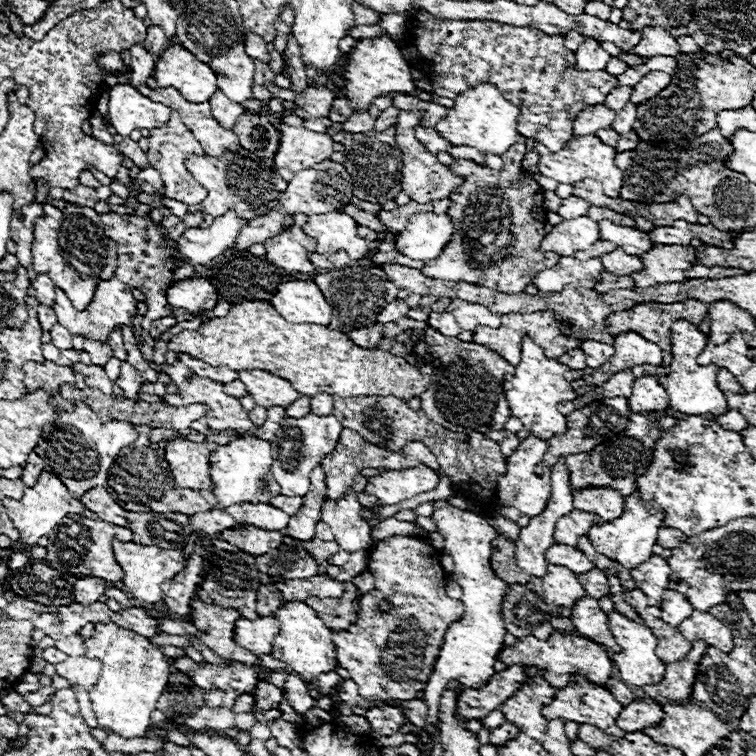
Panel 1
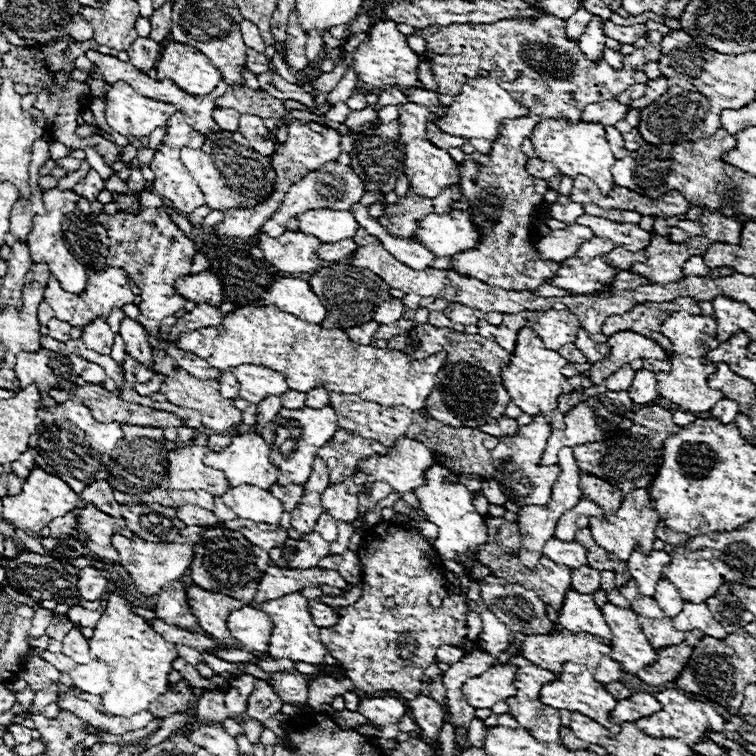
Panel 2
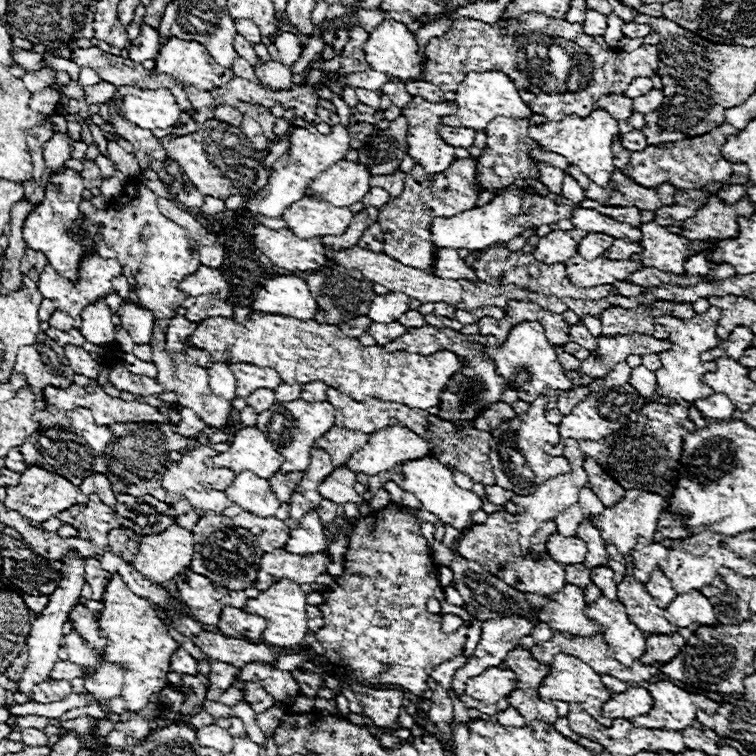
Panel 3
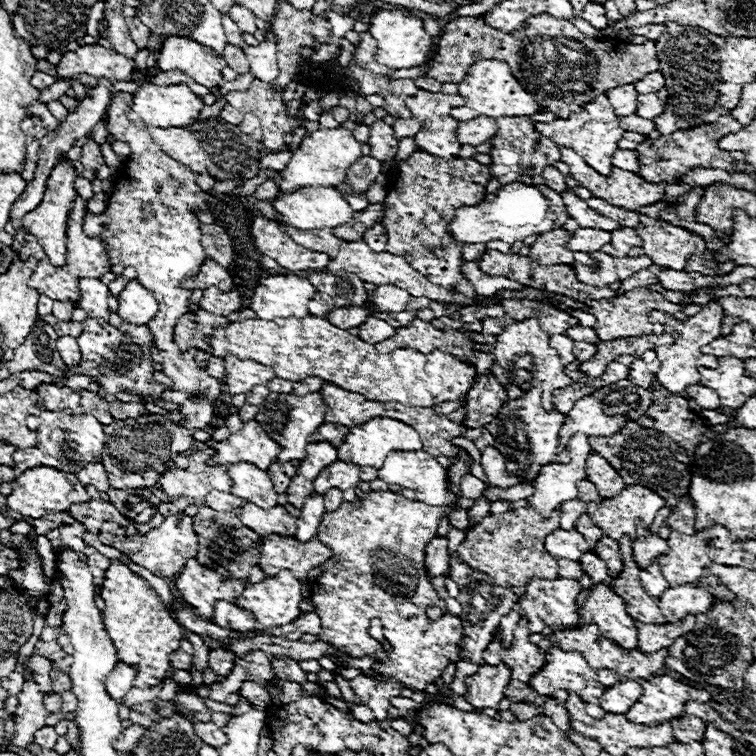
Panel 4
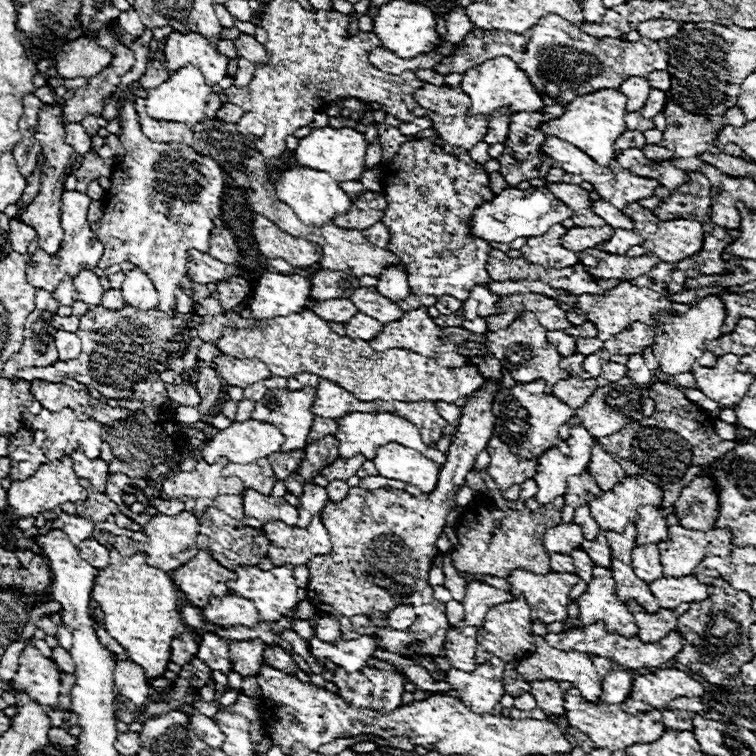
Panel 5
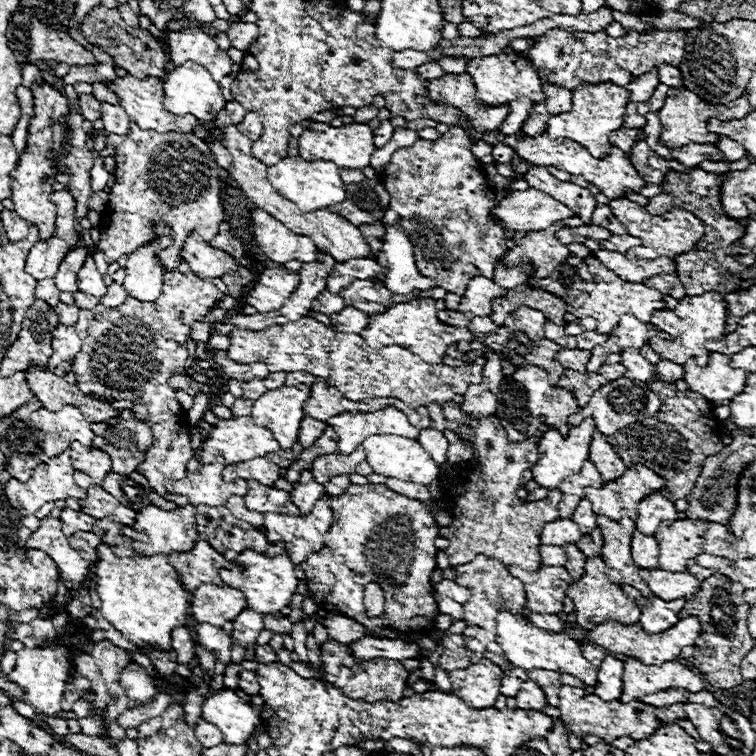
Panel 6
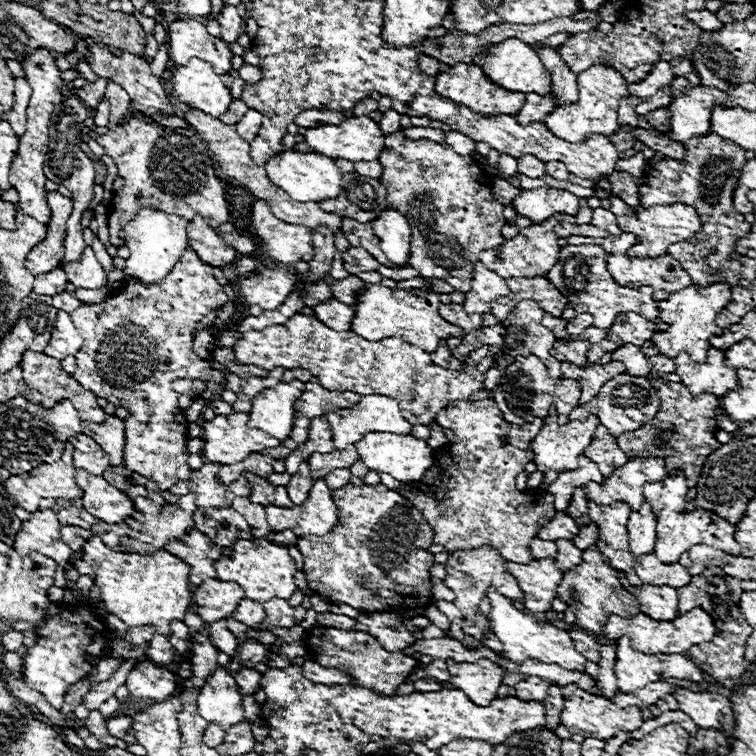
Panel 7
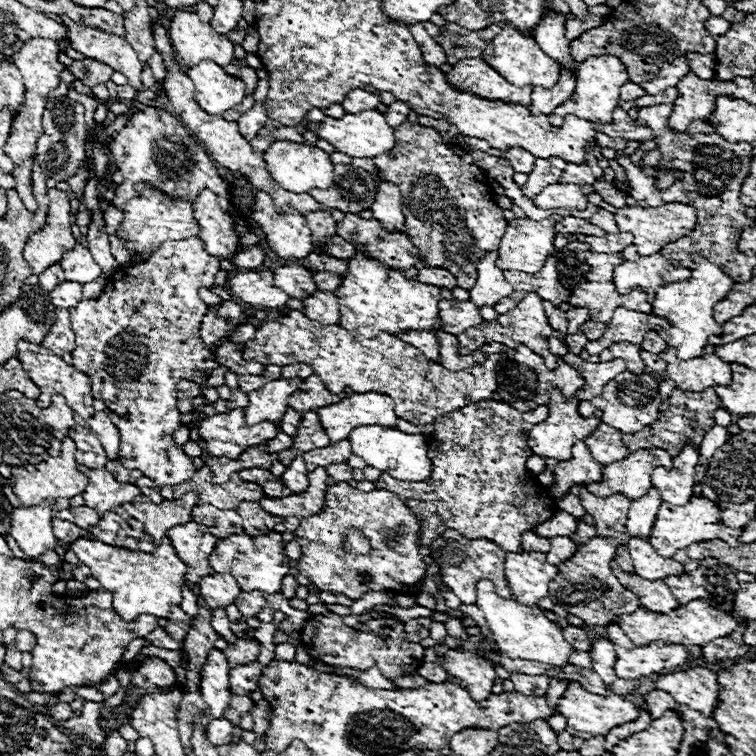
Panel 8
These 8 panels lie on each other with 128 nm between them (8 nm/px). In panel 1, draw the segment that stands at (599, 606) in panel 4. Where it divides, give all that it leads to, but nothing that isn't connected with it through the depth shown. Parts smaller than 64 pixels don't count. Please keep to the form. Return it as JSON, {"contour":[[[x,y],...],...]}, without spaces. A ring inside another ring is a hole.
{"contour":[[[618,612],[608,614],[610,624],[612,624],[612,634],[616,636],[616,642],[620,644],[622,652],[618,652],[616,656],[610,656],[614,660],[614,666],[618,668],[622,680],[630,686],[638,686],[644,688],[646,684],[658,684],[664,680],[666,674],[666,664],[656,656],[656,636],[652,634],[652,630],[644,624],[626,620],[624,616],[620,616]]]}

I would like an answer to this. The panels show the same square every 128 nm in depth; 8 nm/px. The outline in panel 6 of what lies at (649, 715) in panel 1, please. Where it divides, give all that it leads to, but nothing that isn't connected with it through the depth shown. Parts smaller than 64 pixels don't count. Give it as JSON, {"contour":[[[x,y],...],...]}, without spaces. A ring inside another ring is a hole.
{"contour":[[[606,656],[600,670],[598,670],[598,680],[600,684],[596,684],[596,696],[600,696],[602,700],[618,700],[622,696],[622,674],[624,674],[624,664],[622,660],[614,658],[614,656]]]}

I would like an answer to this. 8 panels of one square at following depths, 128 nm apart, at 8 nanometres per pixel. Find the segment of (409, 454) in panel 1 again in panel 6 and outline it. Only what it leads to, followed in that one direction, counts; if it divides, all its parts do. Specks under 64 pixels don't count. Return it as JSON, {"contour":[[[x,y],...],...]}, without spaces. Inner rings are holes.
{"contour":[[[304,418],[304,424],[302,424],[302,428],[300,428],[300,446],[302,448],[308,448],[308,446],[312,446],[322,434],[324,434],[324,430],[326,430],[326,422],[320,422],[320,420],[312,420],[312,418]]]}

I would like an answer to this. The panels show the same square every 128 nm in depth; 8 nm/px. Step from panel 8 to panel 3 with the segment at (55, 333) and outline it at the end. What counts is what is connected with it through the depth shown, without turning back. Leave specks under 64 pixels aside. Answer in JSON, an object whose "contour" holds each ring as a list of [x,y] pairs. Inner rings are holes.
{"contour":[[[66,346],[64,348],[66,358],[70,362],[70,368],[76,374],[82,374],[86,378],[96,380],[98,378],[98,364],[92,360],[92,356],[84,350],[84,348],[76,348],[76,346]]]}

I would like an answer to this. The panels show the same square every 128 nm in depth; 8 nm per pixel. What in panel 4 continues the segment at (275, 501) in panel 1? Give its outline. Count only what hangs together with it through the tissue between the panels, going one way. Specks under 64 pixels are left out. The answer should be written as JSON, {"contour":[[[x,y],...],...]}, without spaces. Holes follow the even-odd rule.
{"contour":[[[298,460],[292,462],[292,464],[272,464],[272,468],[268,470],[268,476],[270,476],[274,490],[278,494],[284,494],[288,490],[288,484],[294,478],[294,474],[298,472],[298,468],[300,468]]]}

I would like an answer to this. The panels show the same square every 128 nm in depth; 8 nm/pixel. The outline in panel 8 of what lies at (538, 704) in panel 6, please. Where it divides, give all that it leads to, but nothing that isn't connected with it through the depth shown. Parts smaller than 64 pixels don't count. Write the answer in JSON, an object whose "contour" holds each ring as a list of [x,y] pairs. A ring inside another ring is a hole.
{"contour":[[[512,674],[510,680],[516,686],[516,692],[524,696],[546,696],[548,678],[546,676],[516,676]]]}

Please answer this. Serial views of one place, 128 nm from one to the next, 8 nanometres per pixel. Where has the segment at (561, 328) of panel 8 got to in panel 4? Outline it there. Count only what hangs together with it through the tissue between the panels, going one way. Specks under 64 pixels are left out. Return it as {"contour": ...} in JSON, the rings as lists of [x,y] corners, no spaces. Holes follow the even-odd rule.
{"contour":[[[556,334],[556,336],[550,336],[550,344],[552,344],[552,348],[558,352],[560,362],[562,362],[564,366],[568,366],[568,364],[574,362],[574,354],[572,354],[574,340],[570,340],[570,338],[564,336],[564,334]]]}

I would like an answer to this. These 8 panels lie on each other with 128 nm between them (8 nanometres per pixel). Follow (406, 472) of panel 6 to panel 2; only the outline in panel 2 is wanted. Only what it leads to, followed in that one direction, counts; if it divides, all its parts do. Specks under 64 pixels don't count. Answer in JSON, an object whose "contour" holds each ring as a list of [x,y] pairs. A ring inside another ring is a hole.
{"contour":[[[434,464],[428,470],[428,484],[424,488],[416,488],[416,498],[422,504],[426,520],[434,522],[438,526],[438,530],[440,530],[438,538],[432,544],[436,548],[436,552],[440,554],[440,558],[460,562],[460,558],[458,558],[460,554],[468,556],[472,560],[472,570],[470,570],[472,580],[482,580],[484,576],[492,576],[492,572],[484,564],[480,564],[478,558],[476,558],[478,546],[482,546],[482,544],[488,542],[486,520],[484,520],[484,516],[480,516],[478,512],[474,512],[472,492],[470,490],[466,490],[462,484],[446,484],[444,482],[444,478],[450,476],[450,474],[452,474],[452,470]]]}

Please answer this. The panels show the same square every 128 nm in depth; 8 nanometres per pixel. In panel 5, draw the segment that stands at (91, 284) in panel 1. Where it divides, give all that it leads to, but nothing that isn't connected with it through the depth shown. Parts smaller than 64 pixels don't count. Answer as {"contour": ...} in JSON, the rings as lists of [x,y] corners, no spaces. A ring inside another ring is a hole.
{"contour":[[[62,104],[58,106],[46,106],[40,110],[40,120],[36,128],[36,140],[42,144],[44,152],[44,172],[40,178],[40,192],[36,200],[22,212],[22,222],[32,226],[38,232],[38,246],[46,250],[48,254],[56,254],[60,250],[62,242],[62,226],[60,226],[60,206],[62,206],[62,192],[64,182],[68,178],[70,166],[76,162],[76,152],[64,142],[64,124],[60,124],[62,116]]]}

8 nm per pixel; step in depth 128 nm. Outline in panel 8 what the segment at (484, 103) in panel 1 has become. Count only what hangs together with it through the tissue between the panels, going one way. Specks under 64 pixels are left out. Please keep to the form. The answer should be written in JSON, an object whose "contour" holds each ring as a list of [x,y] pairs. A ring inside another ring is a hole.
{"contour":[[[504,26],[502,32],[488,44],[488,48],[480,56],[488,66],[492,66],[502,78],[506,78],[514,86],[542,86],[542,88],[552,88],[558,78],[560,78],[560,66],[540,52],[536,40],[532,36],[524,36],[512,26]]]}

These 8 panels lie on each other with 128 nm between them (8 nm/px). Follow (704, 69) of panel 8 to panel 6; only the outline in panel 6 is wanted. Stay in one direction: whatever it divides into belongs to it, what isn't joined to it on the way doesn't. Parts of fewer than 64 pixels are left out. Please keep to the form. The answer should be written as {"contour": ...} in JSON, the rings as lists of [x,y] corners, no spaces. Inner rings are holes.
{"contour":[[[660,64],[658,70],[658,78],[660,84],[666,84],[670,88],[682,88],[682,80],[680,80],[680,70],[676,66],[668,66],[668,64]]]}

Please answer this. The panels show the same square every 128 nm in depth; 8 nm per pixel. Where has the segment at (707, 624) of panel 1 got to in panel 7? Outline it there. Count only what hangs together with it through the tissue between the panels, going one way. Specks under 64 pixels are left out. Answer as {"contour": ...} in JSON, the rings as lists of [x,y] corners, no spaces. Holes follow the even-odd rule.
{"contour":[[[638,556],[636,558],[636,574],[644,584],[652,586],[672,586],[682,588],[690,584],[692,576],[680,564],[660,564],[656,556]]]}

